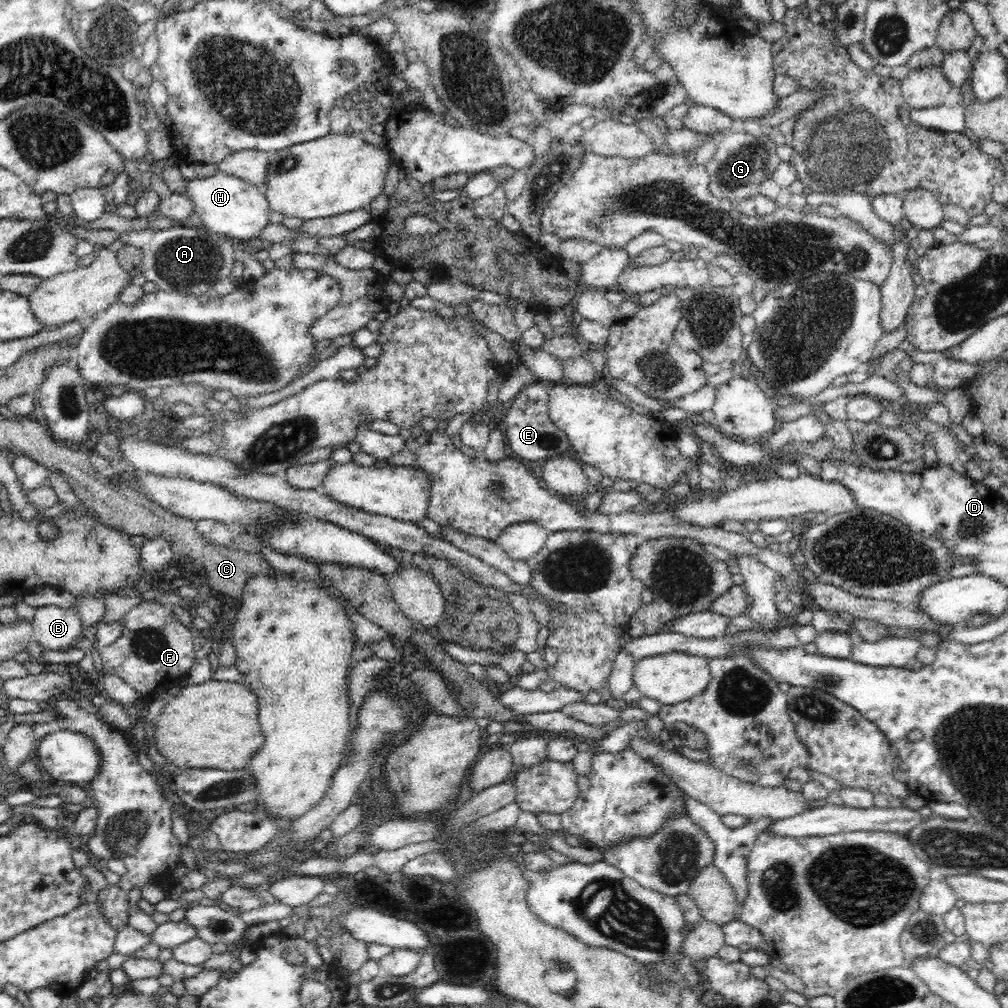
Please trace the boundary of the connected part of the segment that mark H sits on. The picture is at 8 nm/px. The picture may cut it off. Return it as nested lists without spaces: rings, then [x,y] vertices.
[[[217,171],[210,178],[190,180],[185,195],[193,202],[195,212],[207,229],[231,241],[259,238],[260,231],[269,223],[269,204],[263,186],[253,186],[246,180]]]

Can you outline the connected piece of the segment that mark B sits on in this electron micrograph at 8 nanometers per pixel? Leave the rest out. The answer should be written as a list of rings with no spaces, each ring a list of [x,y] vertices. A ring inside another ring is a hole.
[[[58,606],[38,607],[31,626],[32,641],[44,650],[59,652],[70,650],[84,632],[78,612]]]

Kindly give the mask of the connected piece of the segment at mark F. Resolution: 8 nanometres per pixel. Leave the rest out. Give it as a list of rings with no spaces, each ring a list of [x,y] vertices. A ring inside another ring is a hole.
[[[146,601],[134,606],[129,612],[122,616],[124,632],[110,644],[100,651],[102,672],[105,674],[116,674],[126,684],[130,684],[148,702],[160,692],[171,690],[177,682],[181,682],[188,676],[188,671],[197,663],[194,654],[194,644],[190,629],[186,628],[180,620],[176,619],[170,606],[158,602]]]

